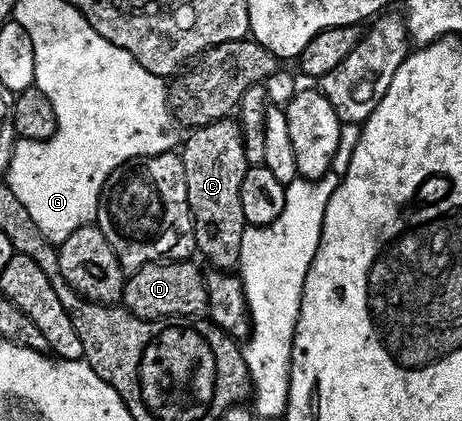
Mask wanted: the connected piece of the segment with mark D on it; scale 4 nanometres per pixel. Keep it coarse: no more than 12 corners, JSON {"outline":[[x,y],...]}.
{"outline":[[193,259],[133,269],[121,307],[142,320],[194,318],[208,308]]}

